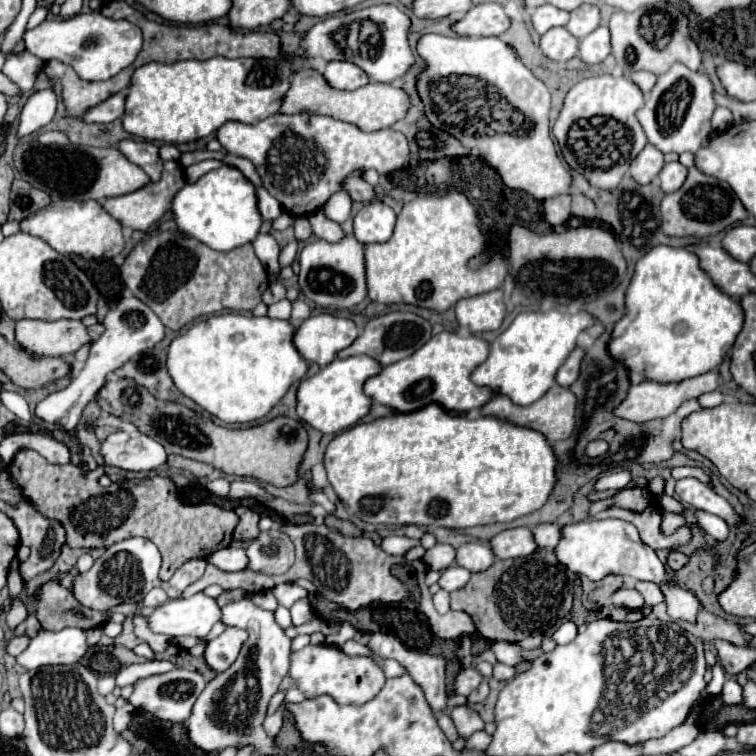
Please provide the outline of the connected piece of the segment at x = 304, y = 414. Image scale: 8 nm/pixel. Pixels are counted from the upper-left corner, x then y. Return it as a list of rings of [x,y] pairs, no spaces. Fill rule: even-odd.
[[[350,356],[350,358],[336,358],[332,364],[324,366],[318,374],[306,378],[298,386],[298,406],[296,412],[300,420],[310,424],[312,428],[324,432],[324,434],[338,434],[350,426],[354,426],[358,420],[362,420],[374,400],[364,394],[364,382],[370,376],[376,376],[380,372],[380,364],[370,356]]]

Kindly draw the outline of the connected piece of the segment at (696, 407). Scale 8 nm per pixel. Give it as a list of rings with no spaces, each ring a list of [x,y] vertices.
[[[692,399],[684,404],[682,404],[678,410],[676,411],[676,415],[678,417],[678,421],[682,422],[682,420],[691,414],[692,412],[700,411],[702,407],[700,406],[697,399]]]

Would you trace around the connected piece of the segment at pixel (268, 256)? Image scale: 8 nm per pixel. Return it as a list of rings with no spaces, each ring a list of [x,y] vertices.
[[[260,234],[254,242],[254,252],[260,258],[260,262],[264,264],[264,268],[268,270],[268,274],[274,274],[276,278],[280,276],[280,264],[278,264],[278,254],[280,254],[280,246],[278,242],[270,236],[270,234]]]

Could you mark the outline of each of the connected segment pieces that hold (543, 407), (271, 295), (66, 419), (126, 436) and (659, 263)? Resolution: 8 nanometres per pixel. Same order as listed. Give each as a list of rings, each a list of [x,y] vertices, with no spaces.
[[[554,384],[540,400],[536,400],[534,404],[530,406],[518,406],[514,404],[508,396],[496,396],[492,398],[482,410],[480,414],[488,414],[488,416],[498,416],[502,420],[508,420],[508,422],[514,422],[518,426],[528,426],[528,428],[534,428],[538,432],[542,432],[550,442],[558,442],[558,440],[564,440],[564,438],[570,438],[574,426],[576,426],[576,396],[572,390],[564,388],[564,386],[558,386]]]
[[[278,280],[278,282],[270,282],[270,286],[266,288],[266,292],[264,292],[264,296],[262,296],[262,302],[270,306],[270,304],[282,300],[282,298],[286,298],[286,288],[284,288],[284,286],[280,284],[280,280]]]
[[[126,292],[126,296],[122,296],[122,300],[110,308],[110,312],[104,320],[104,334],[90,346],[90,354],[86,358],[84,368],[78,372],[78,376],[74,376],[74,380],[64,390],[54,392],[48,398],[44,398],[42,402],[38,402],[36,416],[60,426],[62,430],[76,432],[76,426],[82,418],[84,406],[90,400],[94,400],[94,396],[106,384],[108,374],[118,370],[132,356],[158,344],[164,338],[164,334],[166,334],[166,328],[160,322],[160,318],[142,300],[138,300],[136,296]]]
[[[123,422],[116,434],[102,442],[102,458],[122,470],[152,472],[166,464],[166,450],[132,423]]]
[[[654,246],[636,264],[636,272],[626,290],[626,316],[614,324],[610,354],[620,360],[626,368],[638,370],[648,380],[678,382],[706,374],[722,364],[722,360],[732,350],[732,344],[742,330],[744,310],[738,300],[724,294],[710,276],[700,268],[700,260],[694,252],[686,248]]]

